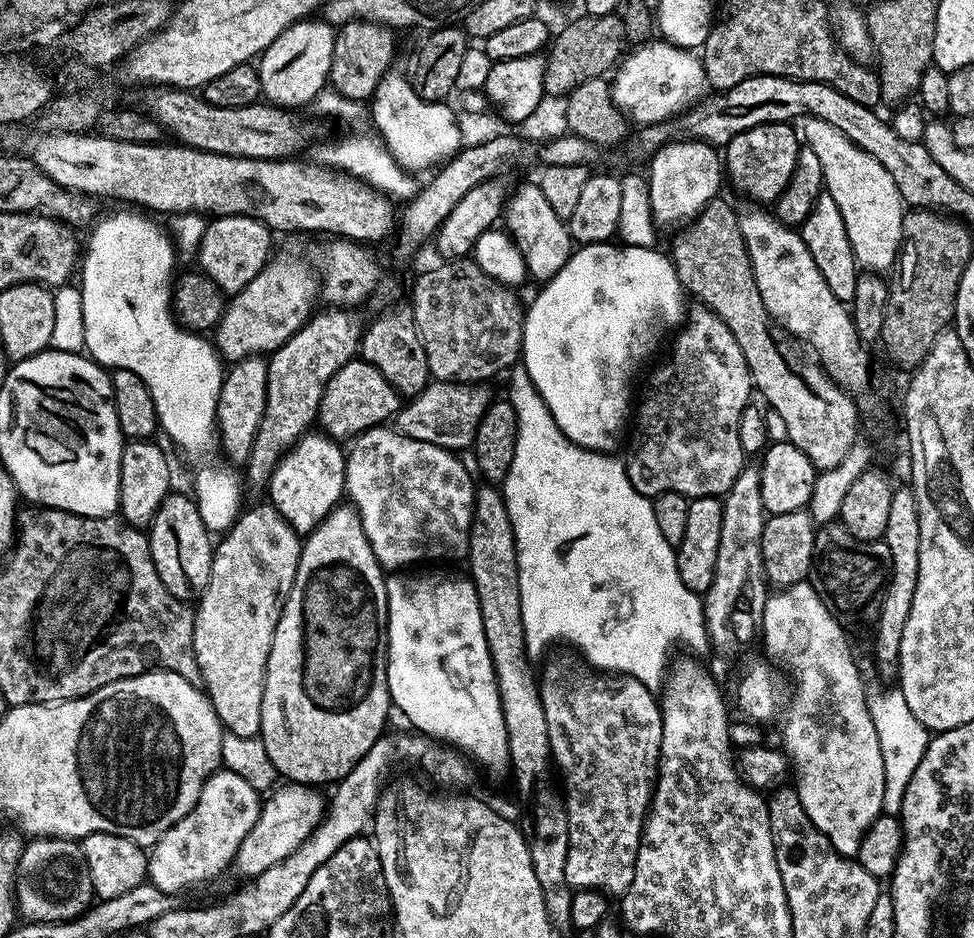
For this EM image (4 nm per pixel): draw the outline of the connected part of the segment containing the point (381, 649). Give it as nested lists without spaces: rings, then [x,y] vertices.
[[[341,502],[336,505],[333,512],[314,531],[307,533],[303,537],[300,546],[300,561],[298,562],[298,570],[296,571],[296,581],[286,598],[282,614],[278,618],[278,626],[274,630],[274,642],[270,646],[270,658],[266,662],[266,678],[264,679],[264,689],[262,690],[262,726],[260,727],[259,739],[265,744],[266,754],[269,755],[270,762],[273,763],[277,773],[283,779],[284,776],[288,779],[285,781],[291,782],[292,784],[303,784],[305,786],[321,786],[320,784],[329,784],[329,786],[332,786],[339,782],[346,774],[350,774],[350,770],[365,756],[370,750],[370,746],[374,746],[374,742],[380,739],[382,733],[385,731],[384,723],[388,720],[388,708],[390,712],[390,701],[388,699],[388,599],[386,598],[386,572],[385,569],[381,568],[378,558],[374,558],[374,550],[370,550],[370,542],[366,538],[366,530],[362,530],[362,522],[360,521],[359,514],[356,513],[356,509],[352,507],[351,503]]]

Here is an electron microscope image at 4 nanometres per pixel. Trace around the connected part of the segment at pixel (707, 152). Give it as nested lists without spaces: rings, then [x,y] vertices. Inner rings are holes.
[[[691,138],[679,143],[663,145],[650,159],[647,165],[646,179],[652,219],[657,225],[691,222],[700,215],[700,211],[717,199],[722,180],[722,160],[716,157],[717,149],[702,140]]]

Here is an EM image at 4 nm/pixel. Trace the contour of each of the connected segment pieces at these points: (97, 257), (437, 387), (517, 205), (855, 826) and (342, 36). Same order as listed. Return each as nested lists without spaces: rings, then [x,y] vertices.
[[[136,210],[128,211],[132,212],[116,212],[91,229],[92,241],[88,244],[88,254],[85,258],[83,255],[82,269],[78,274],[82,318],[86,322],[84,347],[87,355],[105,369],[134,370],[134,374],[138,374],[138,378],[146,382],[150,398],[154,398],[156,419],[162,432],[186,455],[204,463],[196,472],[194,499],[209,533],[223,534],[235,524],[236,517],[242,511],[239,478],[231,472],[233,469],[227,463],[212,464],[216,460],[216,452],[218,456],[216,411],[226,368],[220,353],[216,351],[215,343],[203,335],[189,332],[178,323],[172,311],[172,267],[178,263],[178,253],[169,233],[163,227],[160,229],[154,221],[147,220],[152,219],[147,215]]]
[[[432,380],[413,401],[414,416],[422,422],[421,430],[419,429],[416,435],[422,442],[430,442],[439,448],[471,449],[478,422],[494,399],[493,393],[488,393],[488,387],[489,385],[484,382],[447,384],[445,380]]]
[[[540,188],[536,192],[524,192],[524,196],[516,192],[507,205],[507,218],[507,231],[524,255],[524,266],[531,279],[533,276],[539,282],[547,282],[554,274],[558,274],[558,270],[562,270],[562,266],[566,266],[574,251],[574,241],[568,235],[567,223],[558,214],[554,214]]]
[[[811,582],[792,584],[789,588],[779,589],[775,594],[769,595],[766,606],[764,607],[762,644],[764,640],[764,646],[768,650],[768,653],[766,653],[767,659],[779,665],[785,673],[787,673],[786,671],[792,672],[793,678],[796,679],[796,693],[793,694],[792,701],[789,704],[787,701],[786,711],[783,713],[783,716],[785,715],[784,744],[782,743],[783,751],[786,753],[791,767],[794,769],[794,776],[796,772],[797,780],[794,781],[796,793],[806,810],[806,814],[810,814],[810,822],[814,822],[814,826],[818,826],[818,830],[822,830],[822,834],[826,834],[826,838],[830,838],[834,850],[838,850],[840,856],[852,858],[855,857],[858,846],[862,842],[864,831],[884,812],[884,783],[886,782],[886,774],[884,773],[884,763],[882,762],[882,746],[878,746],[878,734],[874,730],[874,718],[870,718],[864,680],[860,677],[860,668],[856,665],[855,658],[852,657],[852,648],[848,645],[848,640],[844,637],[844,632],[846,632],[845,625],[841,624],[830,610],[826,610],[822,598],[818,598],[818,594]]]
[[[352,20],[336,28],[334,58],[330,62],[330,88],[349,102],[371,101],[378,82],[393,67],[392,51],[396,48],[397,33],[383,24],[372,21]]]

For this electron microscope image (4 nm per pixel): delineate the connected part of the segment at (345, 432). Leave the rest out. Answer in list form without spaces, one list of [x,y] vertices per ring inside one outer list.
[[[354,358],[350,362],[346,362],[346,366],[342,366],[342,370],[338,370],[338,374],[334,374],[334,378],[330,378],[330,382],[322,394],[318,424],[319,427],[324,427],[321,429],[331,436],[333,440],[344,442],[347,436],[355,438],[368,428],[375,428],[391,421],[388,419],[399,410],[400,403],[402,403],[400,393],[397,392],[394,385],[376,367],[368,364],[362,358]]]

